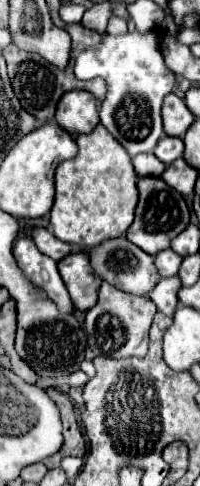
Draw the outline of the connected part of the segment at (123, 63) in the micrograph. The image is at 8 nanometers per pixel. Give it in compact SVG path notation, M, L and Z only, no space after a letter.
M135 30L121 36L103 34L103 42L99 46L91 46L77 56L75 76L79 80L97 76L105 78L107 98L99 108L99 118L101 124L115 136L115 140L121 142L121 146L129 152L129 156L153 152L159 138L163 136L161 102L175 84L175 74L163 62L159 36L155 32L139 34Z

